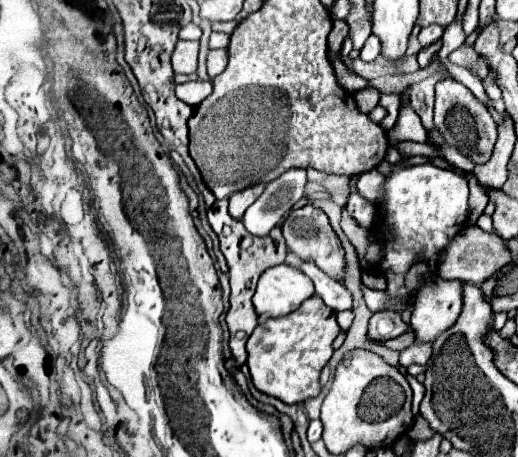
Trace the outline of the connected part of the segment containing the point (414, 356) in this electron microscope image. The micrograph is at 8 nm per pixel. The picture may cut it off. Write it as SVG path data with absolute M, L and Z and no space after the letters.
M411 344L399 354L399 364L401 366L411 366L411 364L421 364L425 366L431 358L431 344Z

